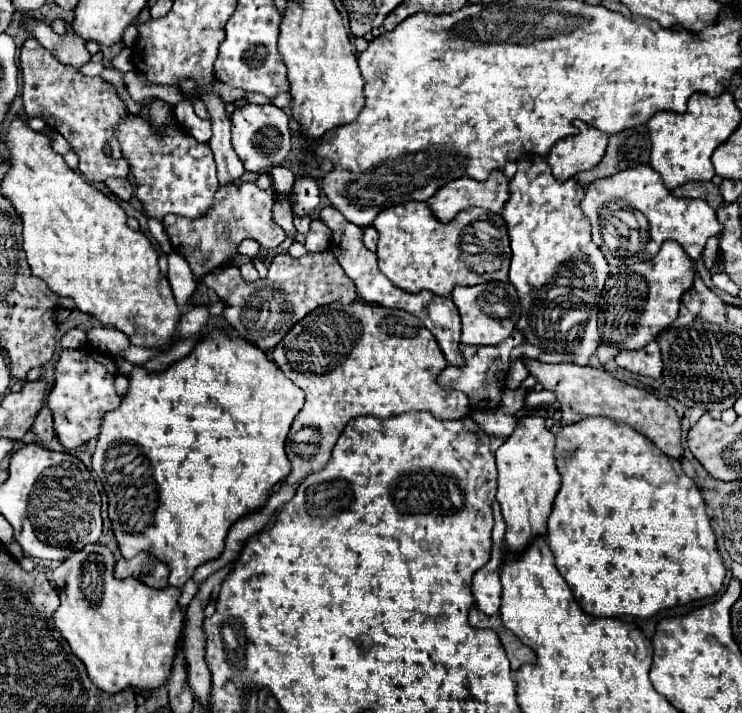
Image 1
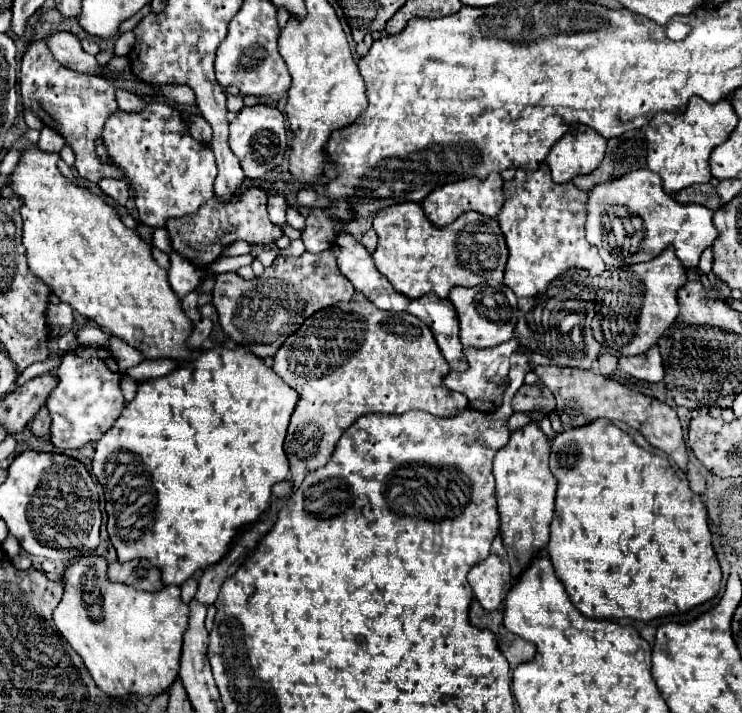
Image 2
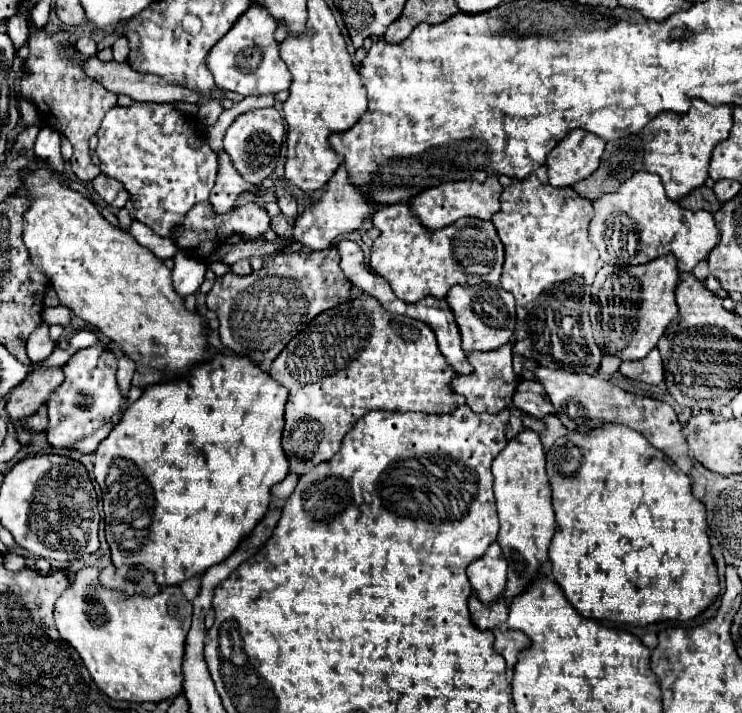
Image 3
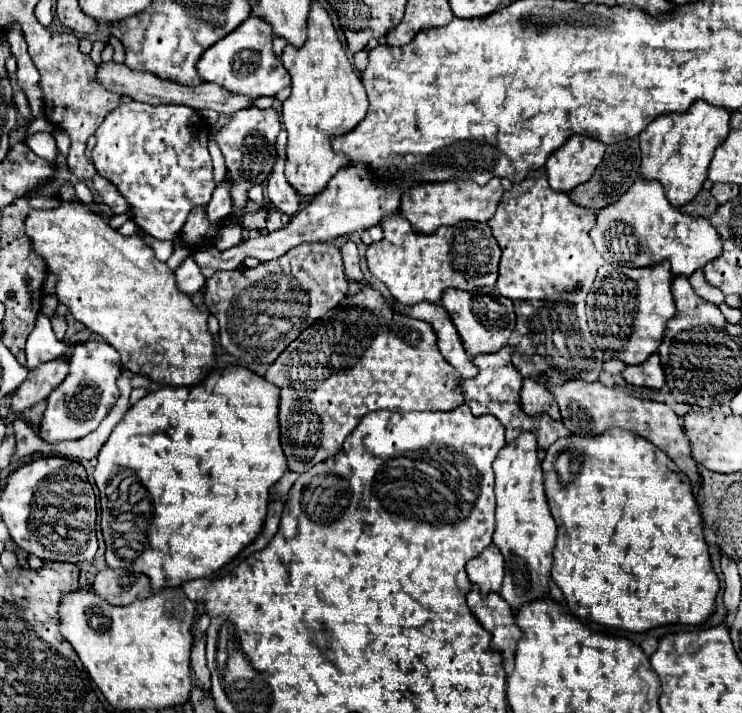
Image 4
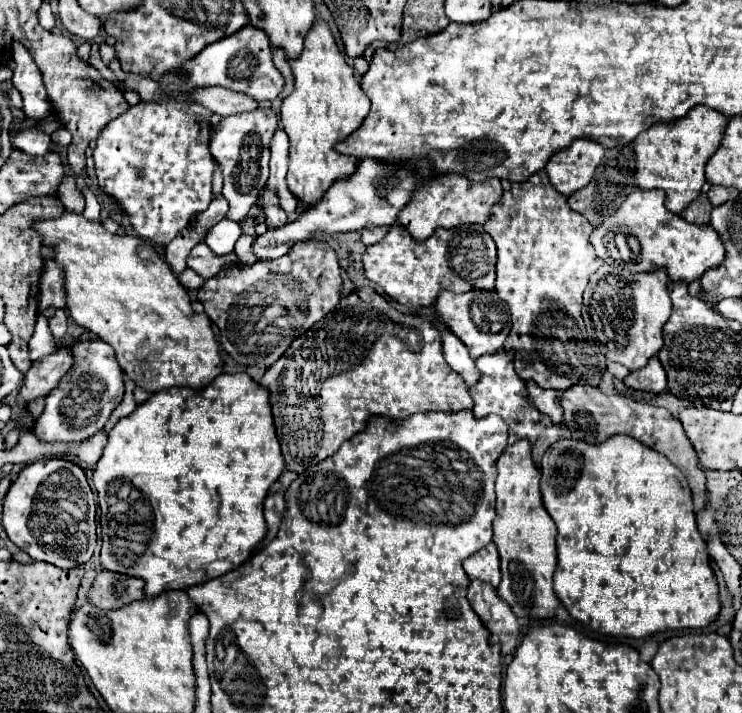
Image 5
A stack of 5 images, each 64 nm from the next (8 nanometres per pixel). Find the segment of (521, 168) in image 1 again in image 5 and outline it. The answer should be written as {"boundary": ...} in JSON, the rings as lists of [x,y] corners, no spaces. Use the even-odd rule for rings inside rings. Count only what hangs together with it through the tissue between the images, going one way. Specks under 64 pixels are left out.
{"boundary":[[[538,172],[536,176],[532,176],[526,184],[512,184],[512,188],[508,192],[504,192],[504,196],[498,200],[498,204],[492,208],[492,216],[482,224],[484,230],[492,236],[492,240],[496,242],[496,248],[498,248],[498,264],[496,264],[496,294],[500,300],[504,300],[508,306],[510,306],[510,316],[512,316],[512,330],[510,330],[510,336],[504,344],[506,350],[514,350],[514,368],[516,372],[520,374],[522,380],[532,380],[536,382],[540,388],[552,388],[552,390],[568,390],[570,386],[574,384],[588,384],[588,386],[598,386],[600,384],[600,378],[602,374],[606,372],[606,356],[600,354],[598,346],[594,342],[588,340],[588,334],[586,334],[586,326],[584,326],[584,320],[580,316],[580,310],[582,310],[582,292],[588,284],[588,278],[590,274],[594,274],[604,262],[594,254],[594,248],[588,240],[588,236],[592,234],[592,226],[588,224],[588,220],[584,220],[584,216],[578,216],[578,212],[572,212],[566,204],[566,196],[556,192],[552,188],[552,184],[548,182],[546,178],[546,172]]]}

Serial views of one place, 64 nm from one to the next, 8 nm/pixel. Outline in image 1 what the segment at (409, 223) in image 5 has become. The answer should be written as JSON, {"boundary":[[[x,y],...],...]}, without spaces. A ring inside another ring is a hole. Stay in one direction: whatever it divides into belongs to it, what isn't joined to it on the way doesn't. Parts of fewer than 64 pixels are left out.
{"boundary":[[[496,170],[490,174],[490,178],[486,182],[476,182],[474,178],[458,178],[454,182],[448,182],[444,188],[440,188],[426,204],[430,206],[432,214],[440,220],[440,222],[450,222],[454,220],[454,216],[462,210],[466,210],[468,206],[478,206],[478,208],[484,208],[488,212],[494,212],[498,214],[504,204],[508,200],[508,178],[504,176],[504,172]]]}

